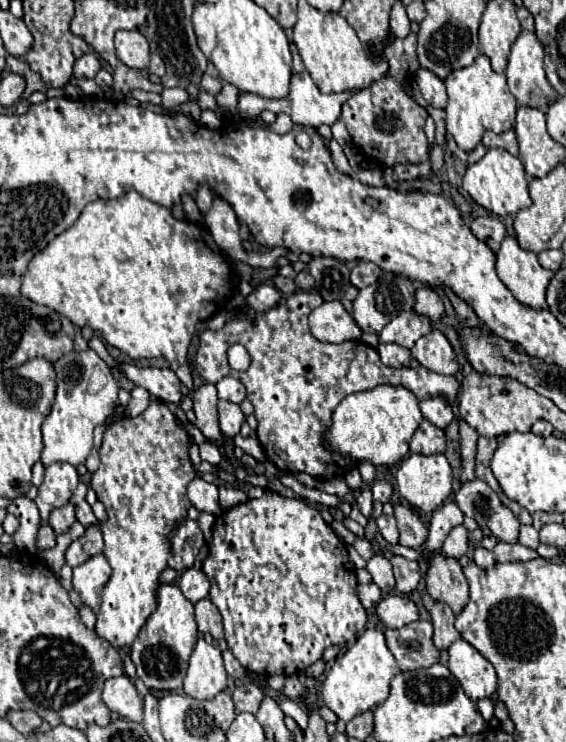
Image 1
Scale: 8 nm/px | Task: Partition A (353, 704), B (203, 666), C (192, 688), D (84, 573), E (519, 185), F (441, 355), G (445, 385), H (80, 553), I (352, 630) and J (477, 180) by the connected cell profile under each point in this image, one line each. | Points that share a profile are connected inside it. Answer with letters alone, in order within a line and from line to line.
A
B C
D
E J
F
G
H
I

